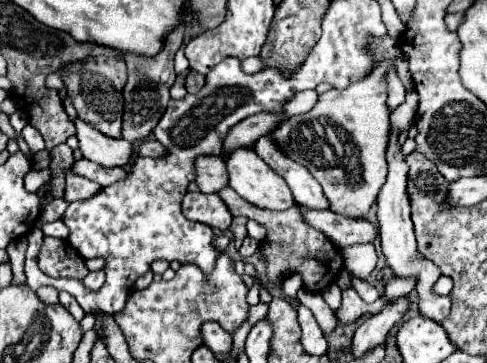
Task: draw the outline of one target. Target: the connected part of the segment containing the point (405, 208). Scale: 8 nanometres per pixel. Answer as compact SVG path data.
M391 130L389 132L389 144L387 144L389 176L387 176L387 182L383 184L383 188L379 190L379 198L377 198L377 206L379 206L377 216L379 216L381 246L383 246L383 254L387 258L387 264L393 268L395 276L411 276L411 274L415 274L419 278L415 290L419 292L419 310L421 310L421 314L425 318L431 318L435 322L441 322L449 314L451 300L449 298L433 296L431 288L439 280L441 270L437 266L429 266L429 260L419 260L419 252L417 252L417 242L411 220L411 204L409 194L407 194L407 174L409 174L409 166L405 162L405 156L401 152L401 144L397 142L397 138L399 138L399 132Z

